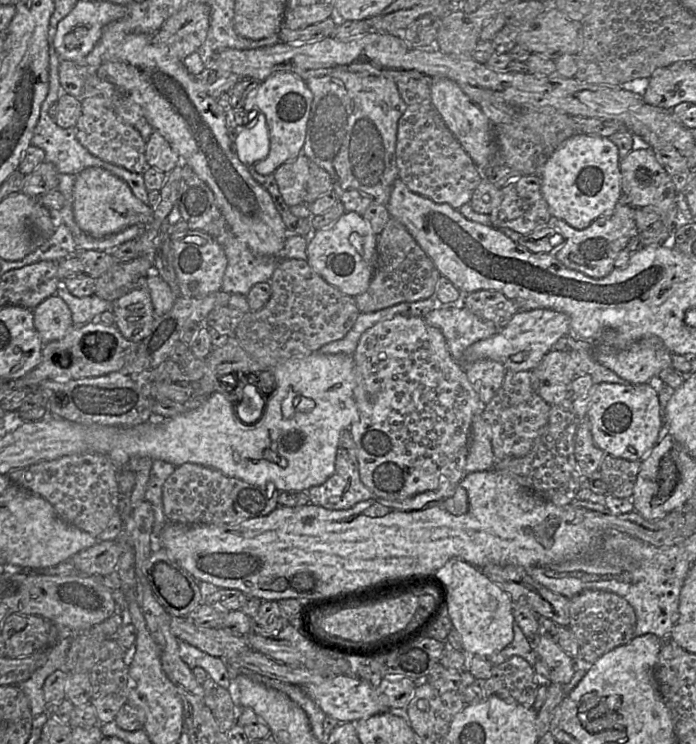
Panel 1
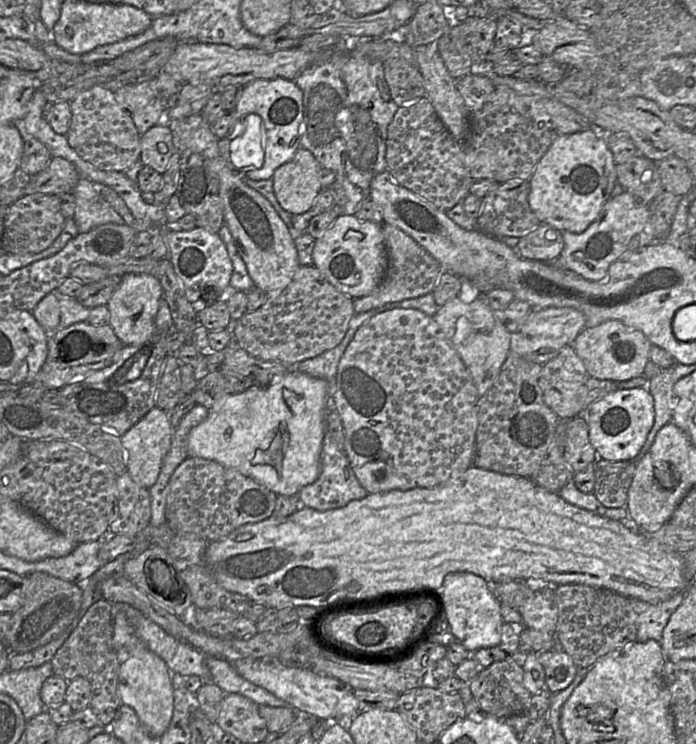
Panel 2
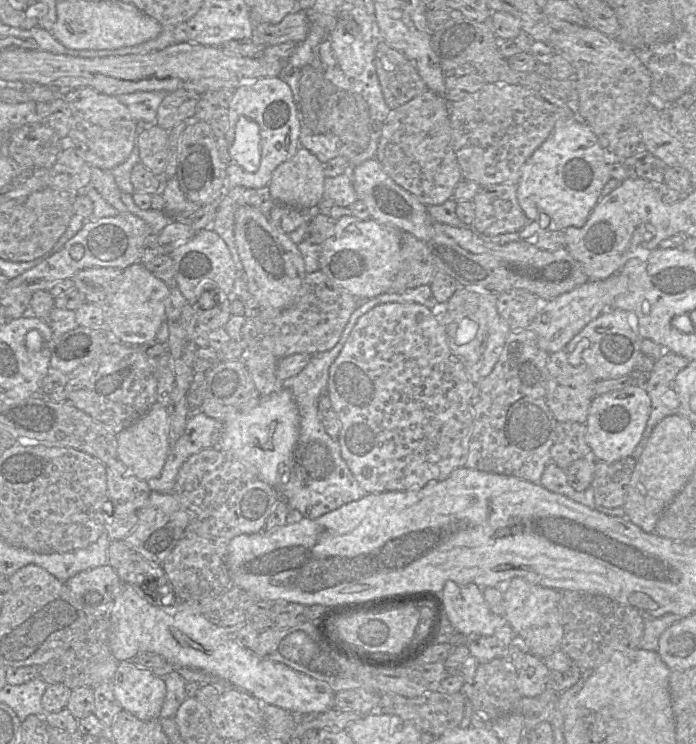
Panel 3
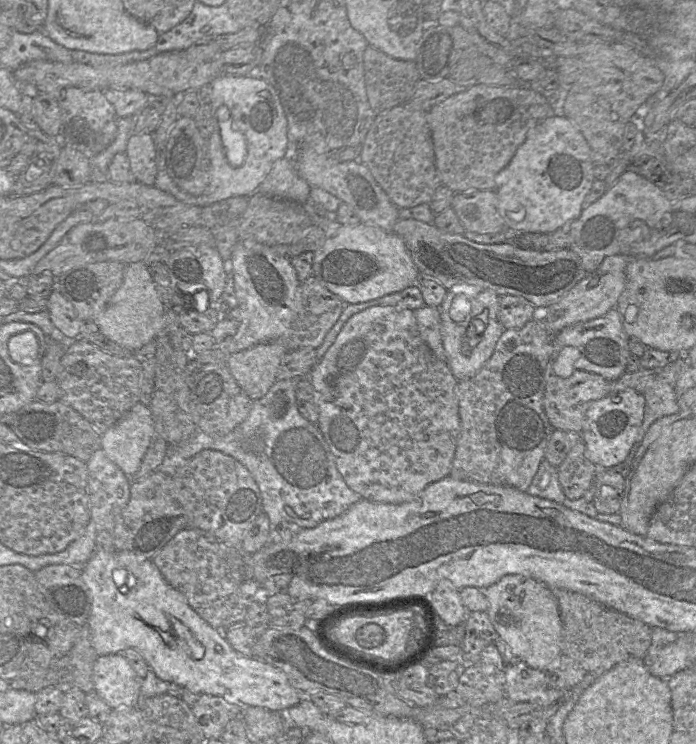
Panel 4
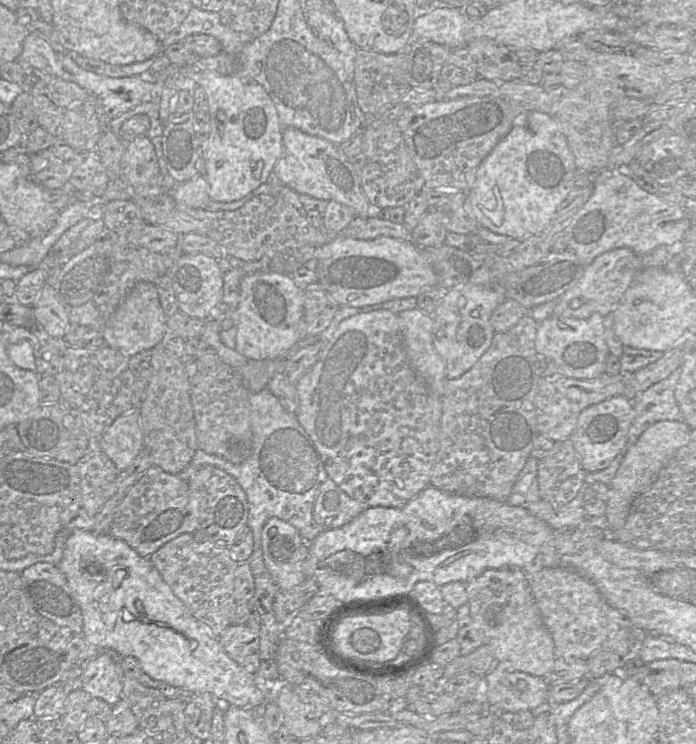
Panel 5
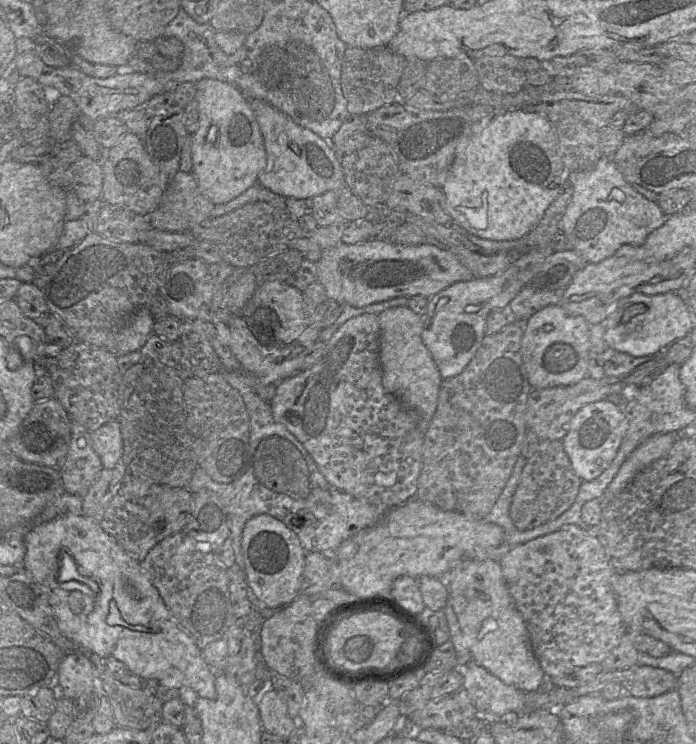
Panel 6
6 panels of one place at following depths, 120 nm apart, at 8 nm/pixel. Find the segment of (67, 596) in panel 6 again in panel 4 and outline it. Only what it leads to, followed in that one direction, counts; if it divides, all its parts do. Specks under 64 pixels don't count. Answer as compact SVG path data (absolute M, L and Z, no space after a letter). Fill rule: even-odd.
M96 549L82 569L83 580L91 593L88 627L98 656L119 654L133 648L164 682L179 685L199 695L220 696L241 708L256 706L280 712L297 705L303 698L304 695L290 684L281 669L235 651L222 630L213 628L201 618L189 605L187 598L167 583L151 559L127 551L106 552ZM116 570L124 570L129 576L116 574Z

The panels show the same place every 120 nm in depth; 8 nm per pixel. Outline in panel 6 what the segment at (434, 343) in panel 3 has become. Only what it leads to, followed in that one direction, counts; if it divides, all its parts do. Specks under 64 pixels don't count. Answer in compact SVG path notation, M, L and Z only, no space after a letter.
M364 313L345 321L333 333L327 342L321 358L306 370L276 384L276 394L269 402L274 419L286 428L302 443L313 458L324 478L335 488L368 502L383 502L388 509L400 506L414 498L417 493L418 478L422 466L424 433L419 429L419 420L414 412L404 407L382 385L382 371L379 363L380 326L378 315Z

